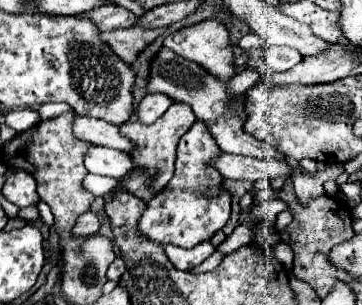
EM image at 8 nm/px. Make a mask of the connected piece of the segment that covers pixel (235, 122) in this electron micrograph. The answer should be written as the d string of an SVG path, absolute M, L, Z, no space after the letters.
M162 46L158 50L158 54L152 58L150 62L150 74L148 74L148 82L146 82L146 92L148 94L166 94L170 96L174 102L186 102L188 106L192 106L192 110L196 112L196 118L200 118L202 122L208 124L208 128L212 130L214 140L218 142L218 146L222 148L222 152L226 154L242 154L242 156L254 156L254 158L274 158L274 160L284 160L286 156L282 152L278 152L276 148L272 148L270 144L264 144L262 140L250 136L244 132L242 124L246 120L246 112L244 106L240 104L230 104L230 98L244 98L246 90L256 84L256 80L260 78L258 68L246 68L242 70L238 76L234 76L234 80L230 80L228 84L216 80L214 76L210 76L204 68L200 68L198 64L174 54L170 48Z

